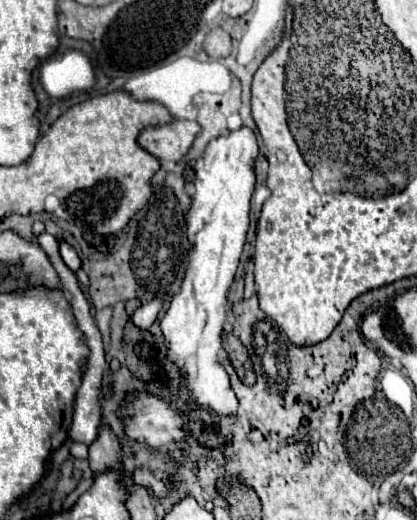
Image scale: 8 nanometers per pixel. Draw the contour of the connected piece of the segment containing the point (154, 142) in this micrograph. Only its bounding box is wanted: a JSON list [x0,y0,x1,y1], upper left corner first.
[139,121,201,161]

